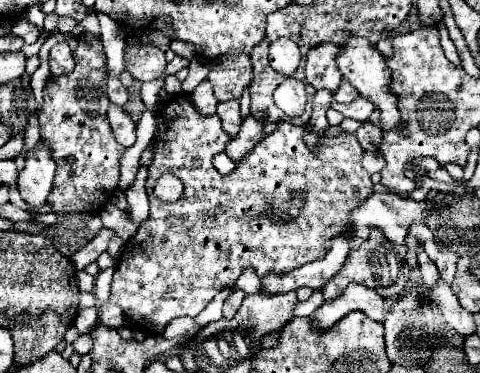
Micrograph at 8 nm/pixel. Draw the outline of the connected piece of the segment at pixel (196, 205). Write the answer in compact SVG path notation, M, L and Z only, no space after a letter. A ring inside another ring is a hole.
M188 96L172 98L158 110L154 160L148 166L146 184L146 192L150 196L150 218L142 222L138 234L124 244L110 292L110 300L124 310L126 324L130 328L138 328L146 336L162 334L170 320L178 316L198 316L222 288L238 280L246 266L254 266L258 276L262 278L272 270L288 272L302 264L324 258L324 242L348 230L346 220L350 212L374 192L374 184L370 180L370 174L362 168L360 160L364 156L364 150L358 144L356 134L340 132L336 138L320 138L316 152L312 152L302 140L304 132L304 126L280 122L270 136L256 144L256 150L252 150L244 160L236 164L236 170L232 174L222 176L212 166L212 158L224 152L226 144L230 142L228 134L224 134L224 130L220 128L220 118L216 114L200 116L190 104ZM164 172L170 172L184 182L184 194L172 204L154 198L154 184ZM292 194L300 194L304 198L302 212L296 220L276 222L274 218L266 216L268 206L288 212Z

